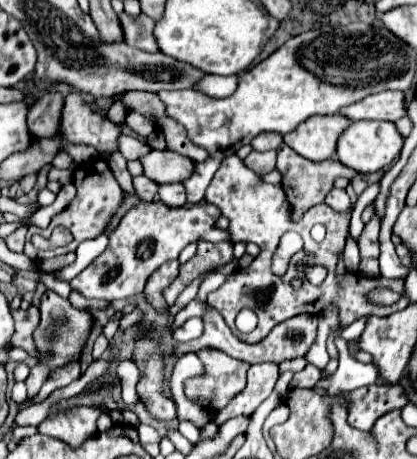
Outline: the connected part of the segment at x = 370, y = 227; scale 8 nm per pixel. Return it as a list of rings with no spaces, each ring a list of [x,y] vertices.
[[[375,213],[359,235],[361,257],[379,257],[379,215]]]

